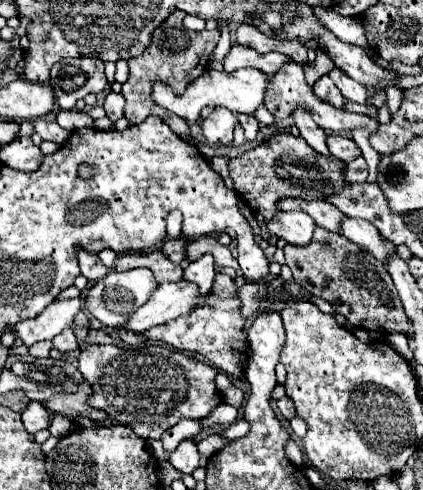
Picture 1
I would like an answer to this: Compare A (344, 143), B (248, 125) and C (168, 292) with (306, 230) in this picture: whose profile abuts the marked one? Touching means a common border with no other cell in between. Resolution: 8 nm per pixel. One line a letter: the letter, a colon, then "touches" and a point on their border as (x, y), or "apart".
A: apart
B: apart
C: apart

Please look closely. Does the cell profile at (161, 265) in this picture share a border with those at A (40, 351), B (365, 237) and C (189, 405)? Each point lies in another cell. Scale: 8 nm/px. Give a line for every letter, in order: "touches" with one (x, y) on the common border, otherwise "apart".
A: apart
B: apart
C: apart

